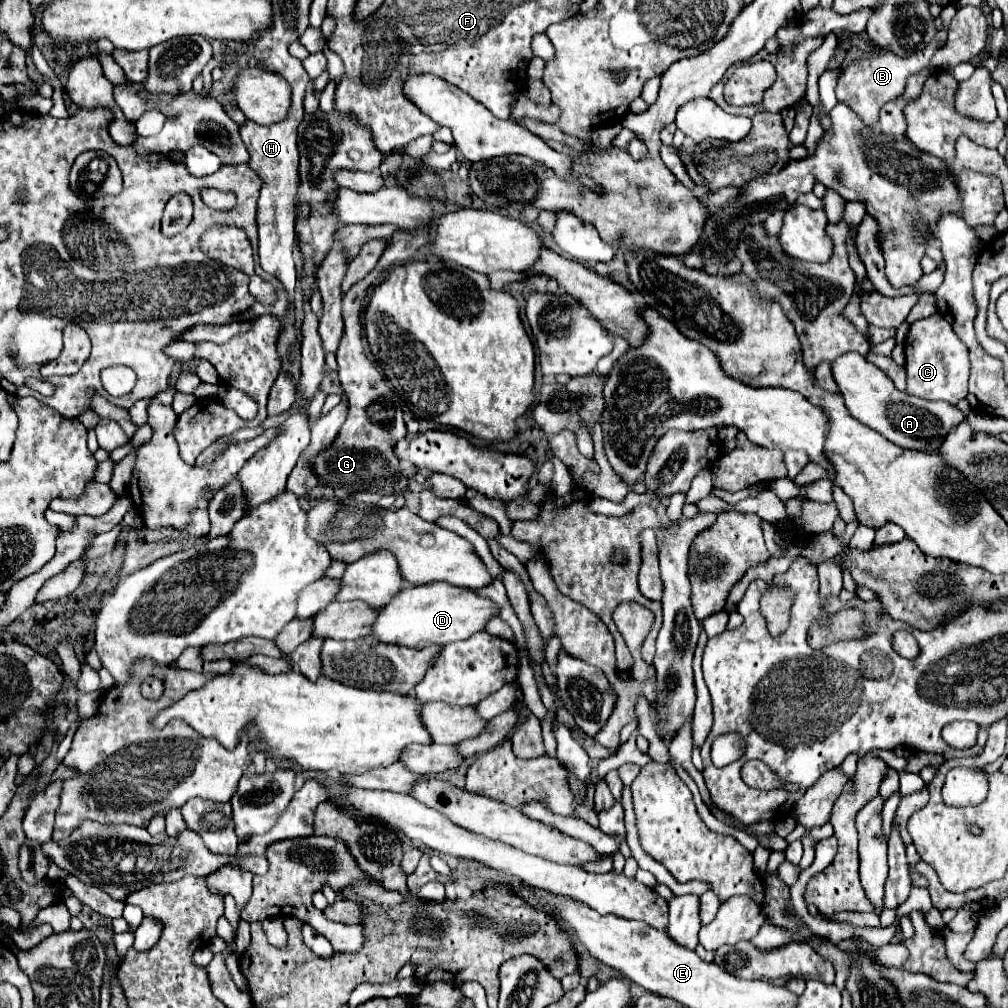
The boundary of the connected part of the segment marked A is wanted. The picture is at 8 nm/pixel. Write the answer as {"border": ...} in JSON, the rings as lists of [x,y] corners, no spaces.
{"border":[[[859,352],[841,354],[837,360],[833,360],[831,370],[851,416],[901,448],[931,452],[935,446],[939,446],[943,434],[947,434],[951,426],[965,420],[965,414],[957,406],[947,402],[927,402],[923,398],[899,392],[891,378]]]}

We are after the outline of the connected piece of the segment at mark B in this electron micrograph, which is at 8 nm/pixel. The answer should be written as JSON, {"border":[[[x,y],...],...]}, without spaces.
{"border":[[[947,26],[941,28],[935,34],[935,38],[929,42],[929,46],[925,50],[917,52],[917,54],[911,54],[907,58],[899,58],[895,54],[887,54],[887,50],[881,50],[877,54],[855,60],[847,68],[843,68],[843,74],[841,74],[839,84],[837,84],[837,100],[851,106],[859,114],[859,118],[863,118],[863,122],[867,122],[871,126],[877,124],[881,106],[895,100],[895,98],[899,98],[905,92],[907,78],[911,74],[917,74],[917,72],[925,70],[929,66],[929,60],[935,56],[935,52],[943,48],[945,40],[947,40]]]}

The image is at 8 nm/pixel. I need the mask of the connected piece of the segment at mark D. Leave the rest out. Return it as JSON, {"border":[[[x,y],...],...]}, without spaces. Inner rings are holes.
{"border":[[[423,584],[401,588],[389,604],[379,608],[375,622],[371,624],[371,636],[387,644],[425,648],[431,644],[449,644],[465,640],[471,634],[483,630],[485,622],[497,614],[497,606],[471,592],[469,588],[457,588],[451,584]]]}

